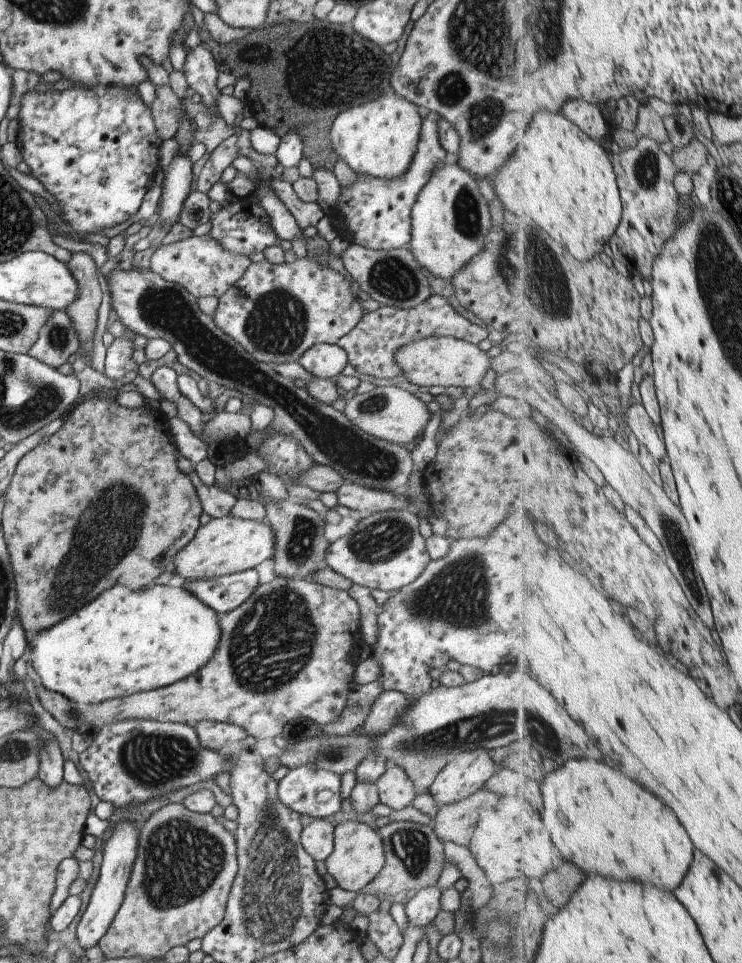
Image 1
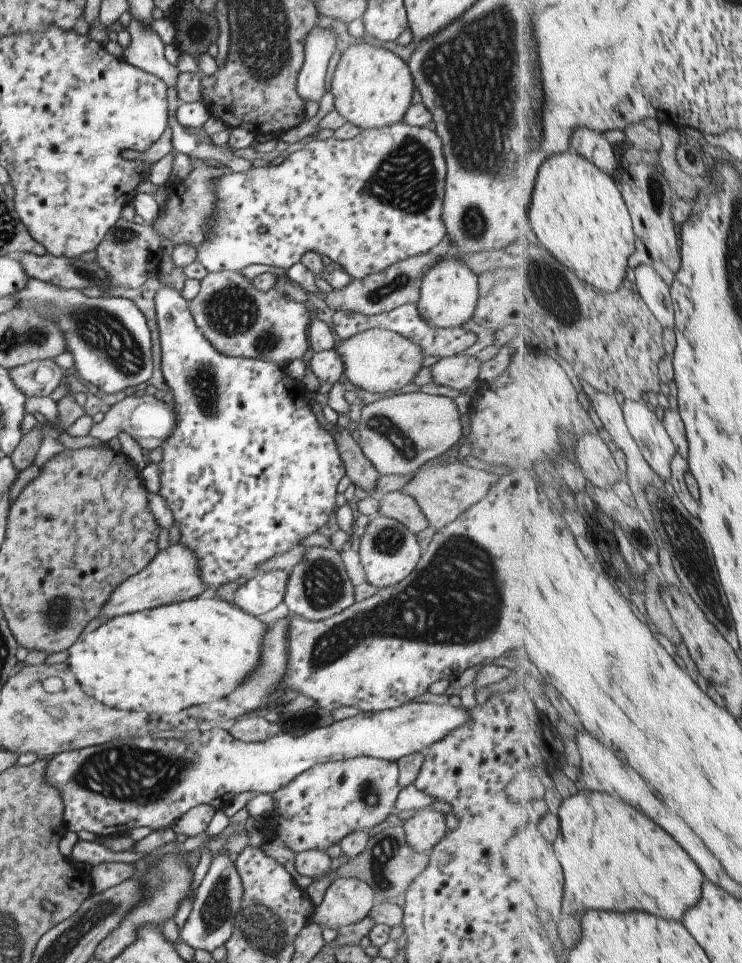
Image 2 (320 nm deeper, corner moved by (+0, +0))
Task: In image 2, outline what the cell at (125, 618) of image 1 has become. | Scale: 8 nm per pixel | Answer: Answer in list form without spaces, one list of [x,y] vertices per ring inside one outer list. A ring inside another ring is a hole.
[[[193,597],[184,601],[177,601],[176,603],[161,605],[154,609],[121,615],[103,621],[95,630],[83,636],[81,640],[75,641],[71,646],[68,646],[67,652],[69,655],[67,661],[64,663],[70,670],[70,674],[78,682],[81,690],[106,707],[121,709],[122,711],[135,711],[149,714],[169,713],[172,715],[178,713],[180,710],[189,708],[189,706],[195,706],[195,704],[210,705],[211,703],[215,703],[236,689],[260,662],[262,638],[265,633],[265,625],[252,614],[242,611],[237,605],[219,600],[218,598],[203,599]]]

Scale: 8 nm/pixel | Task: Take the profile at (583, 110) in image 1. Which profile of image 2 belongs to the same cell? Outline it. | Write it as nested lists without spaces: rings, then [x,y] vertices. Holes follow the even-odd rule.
[[[585,127],[578,128],[571,138],[571,149],[596,164],[603,172],[613,174],[619,166],[615,148],[601,133]]]

